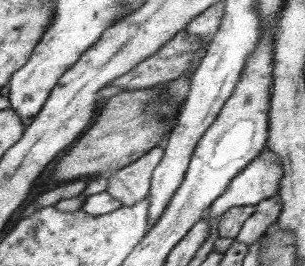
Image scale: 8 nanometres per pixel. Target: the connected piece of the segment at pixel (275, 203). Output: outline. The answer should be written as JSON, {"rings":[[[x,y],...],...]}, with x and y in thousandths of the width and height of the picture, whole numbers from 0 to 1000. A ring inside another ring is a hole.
{"rings":[[[895,733],[839,767],[836,797],[797,838],[774,898],[797,917],[830,917],[849,906],[875,865],[902,850],[925,786],[921,741]]]}

